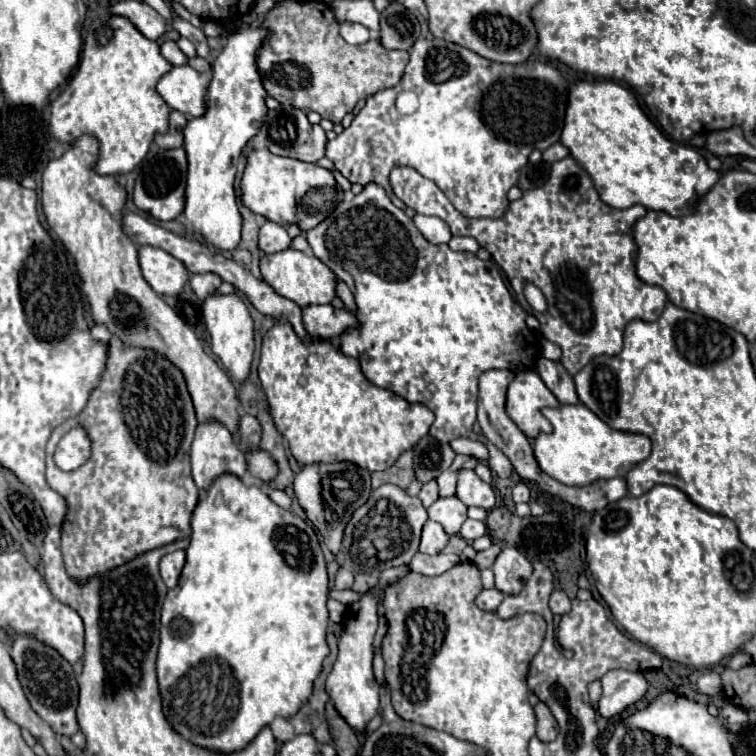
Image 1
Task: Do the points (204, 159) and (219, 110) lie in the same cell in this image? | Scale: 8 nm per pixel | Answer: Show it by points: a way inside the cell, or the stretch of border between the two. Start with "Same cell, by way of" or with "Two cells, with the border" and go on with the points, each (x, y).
Same cell, by way of (205, 132)

